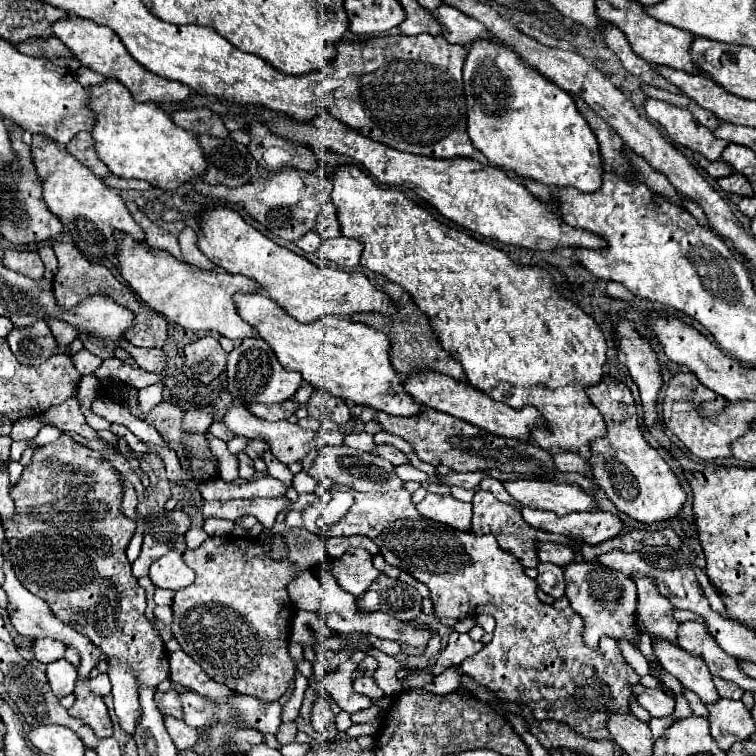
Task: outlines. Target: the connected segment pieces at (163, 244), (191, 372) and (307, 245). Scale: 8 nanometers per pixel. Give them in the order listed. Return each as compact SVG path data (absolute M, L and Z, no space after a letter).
M128 201L126 205L128 205L128 211L132 213L132 217L138 221L138 225L144 229L144 233L146 233L146 243L148 243L152 249L164 249L164 251L168 251L172 257L176 257L178 261L184 261L184 255L182 255L182 251L180 251L180 245L178 245L176 235L172 235L170 231L164 231L160 225L152 223L152 221L136 207L136 203Z
M206 335L184 347L186 375L202 383L212 383L226 371L228 353L220 347L218 339Z
M308 231L302 241L296 241L296 245L306 253L316 253L316 249L320 247L320 235L316 231Z

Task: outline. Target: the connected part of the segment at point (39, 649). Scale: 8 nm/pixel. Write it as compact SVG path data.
M36 639L34 643L34 655L40 663L52 663L56 659L62 659L66 653L66 645L52 639Z

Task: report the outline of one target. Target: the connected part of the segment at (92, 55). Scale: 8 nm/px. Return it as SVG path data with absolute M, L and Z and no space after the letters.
M68 17L66 21L56 23L52 29L54 29L54 35L76 55L76 59L82 65L86 65L88 69L108 79L118 79L122 85L128 87L128 91L132 93L136 101L140 103L146 103L146 101L148 103L184 103L190 99L190 89L186 85L162 79L154 75L152 71L148 71L146 67L142 67L138 61L134 61L134 57L126 51L126 47L122 45L118 35L110 27L96 25L94 21L88 21L88 19Z

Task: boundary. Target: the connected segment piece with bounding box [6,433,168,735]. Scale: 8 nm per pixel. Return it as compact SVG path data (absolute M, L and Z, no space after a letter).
M62 433L54 443L34 451L30 467L24 469L20 481L10 489L10 497L16 503L18 515L12 525L6 525L6 537L10 543L16 575L30 593L48 601L50 609L60 617L60 621L74 627L78 633L84 633L108 655L108 677L112 681L114 711L118 715L120 727L132 735L136 721L140 719L140 683L150 683L156 687L168 677L168 653L164 651L160 635L144 617L146 593L132 575L130 563L126 559L126 547L136 531L136 523L128 521L120 513L122 489L116 481L114 467L100 451L92 451L76 443L70 435Z

